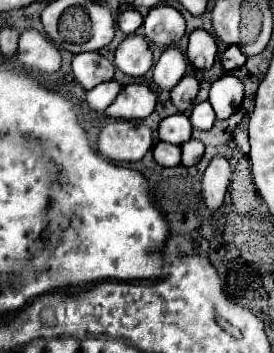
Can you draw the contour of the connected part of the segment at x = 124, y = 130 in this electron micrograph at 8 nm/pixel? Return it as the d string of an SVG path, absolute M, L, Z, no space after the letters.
M115 120L109 122L101 134L97 148L113 162L137 162L153 146L153 130L141 122Z

